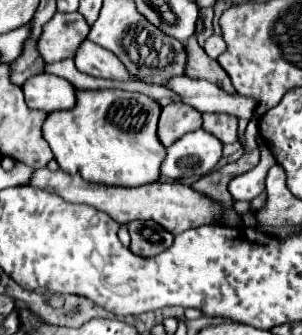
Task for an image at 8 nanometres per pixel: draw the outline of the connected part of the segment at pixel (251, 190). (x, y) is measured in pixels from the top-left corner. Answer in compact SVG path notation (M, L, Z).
M260 144L258 148L260 148L260 164L256 168L252 168L250 172L236 176L228 186L234 200L254 200L266 188L266 184L264 184L266 174L268 174L268 170L272 168L272 164L276 160L274 160L272 152L264 144Z

